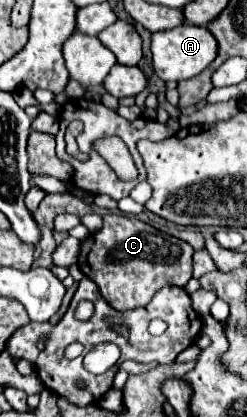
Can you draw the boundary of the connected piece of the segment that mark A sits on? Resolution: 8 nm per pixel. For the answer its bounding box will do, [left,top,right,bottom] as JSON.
[152,24,216,80]

